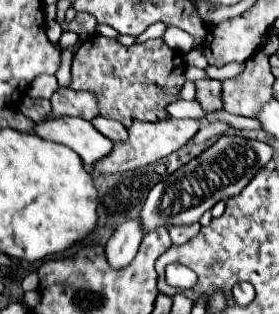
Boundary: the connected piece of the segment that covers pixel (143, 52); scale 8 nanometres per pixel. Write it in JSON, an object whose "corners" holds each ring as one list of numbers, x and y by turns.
{"corners":[[95,34,75,52,71,74,73,90,93,90,99,96,101,116,119,120,129,128,133,120,159,122,169,116,167,104,181,100,179,92,185,84,185,62,181,52,169,48,161,38,125,47,115,38]]}

